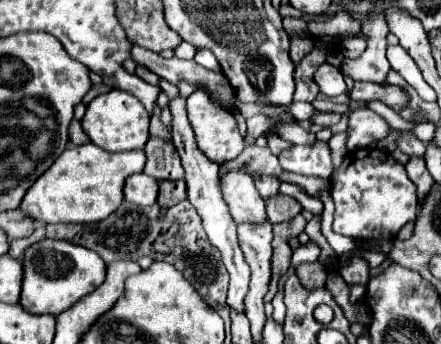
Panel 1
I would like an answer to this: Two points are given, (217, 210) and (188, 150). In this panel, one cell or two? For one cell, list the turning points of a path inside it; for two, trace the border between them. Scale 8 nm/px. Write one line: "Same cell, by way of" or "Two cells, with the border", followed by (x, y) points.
Same cell, by way of (200, 180)

